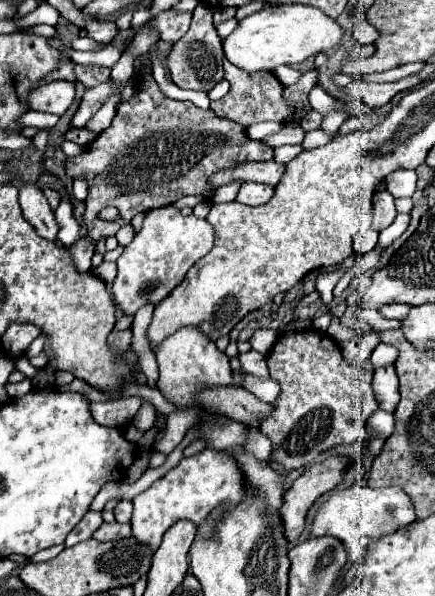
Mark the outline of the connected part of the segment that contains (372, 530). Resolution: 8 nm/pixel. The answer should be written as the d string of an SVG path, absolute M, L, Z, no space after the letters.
M351 485L343 491L333 493L317 511L311 533L315 537L337 537L343 541L349 553L349 563L355 565L359 559L367 557L367 545L375 537L383 537L389 531L395 531L395 527L401 527L405 523L415 521L413 505L407 493L403 493L399 487L385 487L385 489L371 489L367 485Z

